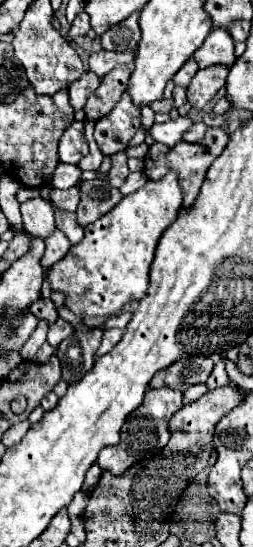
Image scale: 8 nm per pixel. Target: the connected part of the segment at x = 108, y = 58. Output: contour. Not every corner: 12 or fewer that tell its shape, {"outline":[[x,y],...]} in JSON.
{"outline":[[135,52],[91,54],[89,68],[99,78],[117,64],[133,64]]}

